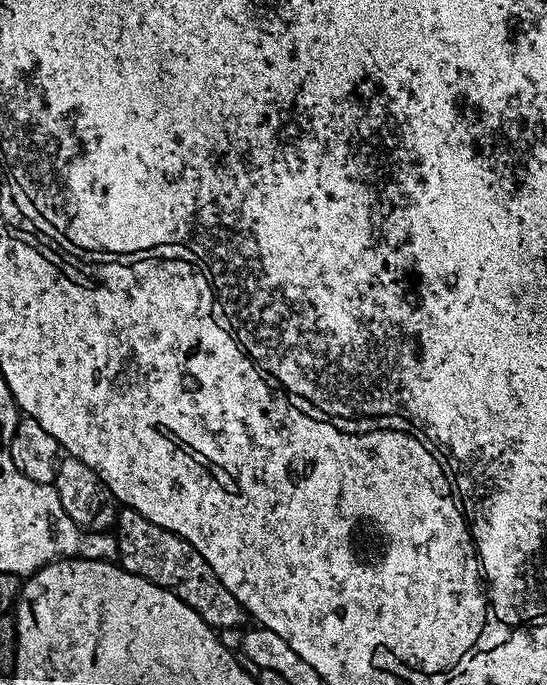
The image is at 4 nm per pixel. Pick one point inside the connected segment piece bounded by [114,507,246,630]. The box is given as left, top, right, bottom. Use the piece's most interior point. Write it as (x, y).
(145, 549)

